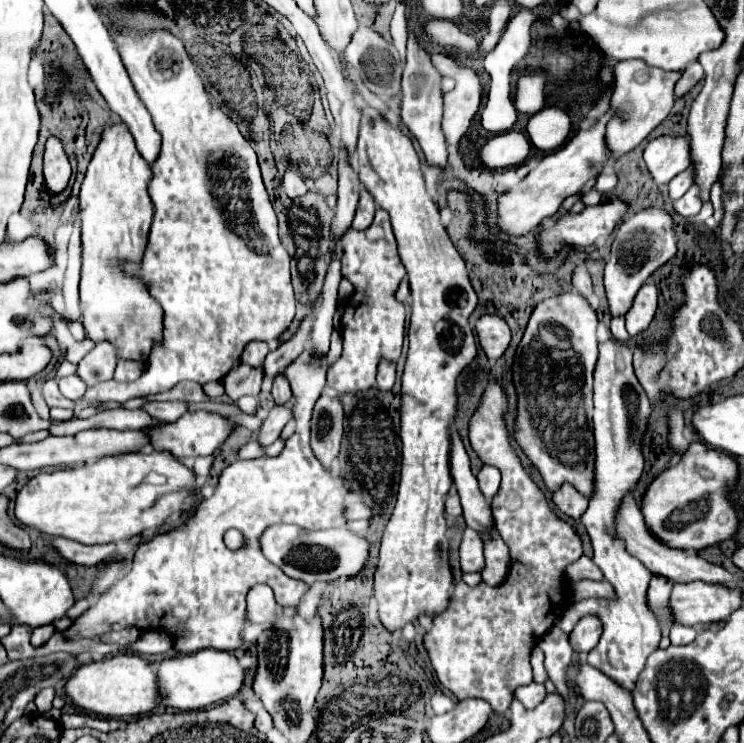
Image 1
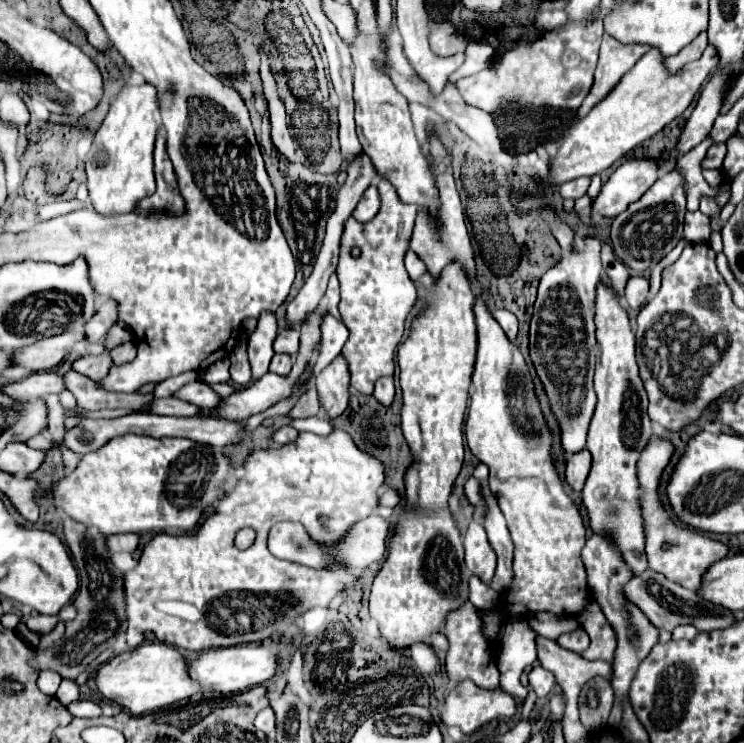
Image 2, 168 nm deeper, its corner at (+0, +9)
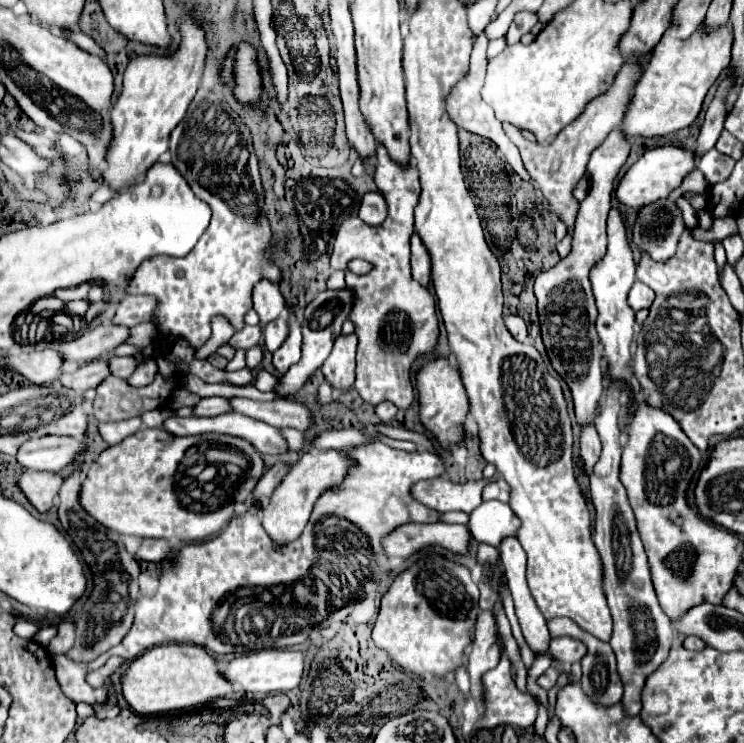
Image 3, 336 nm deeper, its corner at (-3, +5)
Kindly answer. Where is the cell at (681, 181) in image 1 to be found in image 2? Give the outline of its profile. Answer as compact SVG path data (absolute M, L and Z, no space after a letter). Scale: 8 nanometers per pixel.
M718 142L718 144L712 144L708 148L708 154L702 162L702 168L720 168L722 162L724 162L724 156L726 156L726 142Z

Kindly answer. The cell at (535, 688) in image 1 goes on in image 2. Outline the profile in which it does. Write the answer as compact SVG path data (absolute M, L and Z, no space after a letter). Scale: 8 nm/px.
M534 666L532 672L528 674L528 680L530 680L530 688L536 692L538 698L548 696L550 688L554 688L554 684L556 684L552 674L548 670L544 670L542 666Z

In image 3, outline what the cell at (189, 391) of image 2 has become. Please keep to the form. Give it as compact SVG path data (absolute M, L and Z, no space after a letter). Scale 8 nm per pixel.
M231 398L231 410L251 416L255 420L267 422L275 428L297 428L307 430L313 426L311 414L305 406L295 404L291 400L275 400L275 402L257 402L249 398Z

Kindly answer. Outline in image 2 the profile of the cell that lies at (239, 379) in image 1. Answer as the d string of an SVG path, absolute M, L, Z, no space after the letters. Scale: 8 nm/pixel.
M262 312L258 318L256 330L248 338L248 358L252 364L252 380L258 380L268 372L270 360L274 356L272 342L278 334L276 314L274 312Z

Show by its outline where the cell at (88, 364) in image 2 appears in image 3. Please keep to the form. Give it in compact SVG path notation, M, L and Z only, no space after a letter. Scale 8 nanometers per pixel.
M113 356L113 358L109 358L111 374L117 376L117 378L129 378L129 376L133 374L133 370L135 370L137 364L139 364L139 362L137 362L135 358L131 358L131 356L125 356L125 358Z

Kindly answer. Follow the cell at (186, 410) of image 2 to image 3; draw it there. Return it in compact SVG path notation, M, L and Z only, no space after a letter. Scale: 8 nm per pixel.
M201 398L195 406L193 406L193 414L195 416L219 416L223 412L229 412L229 404L227 398Z

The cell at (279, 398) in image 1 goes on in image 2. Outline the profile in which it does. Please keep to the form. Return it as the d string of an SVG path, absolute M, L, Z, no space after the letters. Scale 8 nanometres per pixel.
M274 354L272 362L270 362L270 370L276 374L288 374L288 370L292 368L292 356L290 354Z

